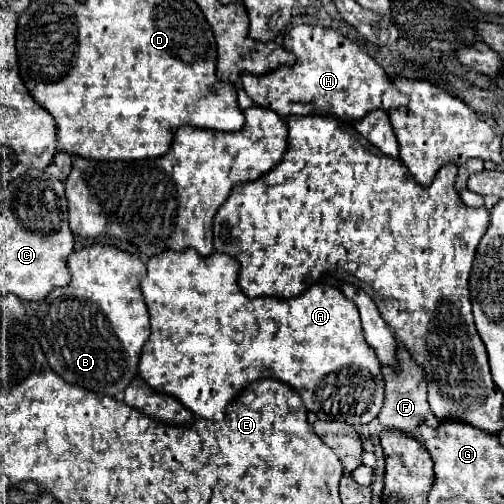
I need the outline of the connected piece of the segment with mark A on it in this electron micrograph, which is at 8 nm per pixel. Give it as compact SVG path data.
M166 250L158 256L152 256L146 264L148 274L146 278L142 278L140 286L142 286L142 294L150 312L150 324L152 324L152 334L146 340L142 354L140 354L140 364L138 364L138 372L142 376L142 380L154 390L154 392L162 392L162 394L170 394L176 400L180 400L182 404L186 404L186 408L190 408L198 418L206 418L206 420L214 420L220 422L226 416L226 408L228 404L254 380L260 378L274 378L280 382L286 382L288 386L296 388L296 392L302 396L304 404L308 410L312 410L320 420L342 420L346 424L358 426L358 424L368 424L370 420L374 420L384 404L384 378L382 378L382 370L380 370L380 362L374 354L374 350L368 346L368 342L364 340L364 332L360 328L360 316L358 310L354 306L352 300L348 300L346 296L342 296L342 292L334 286L328 284L312 284L306 292L302 292L302 296L294 296L290 300L280 300L280 298L248 298L242 294L240 286L238 286L238 270L240 264L228 256L228 254L220 254L214 252L212 256L200 256L198 252L186 250L186 252L174 252L174 250Z

